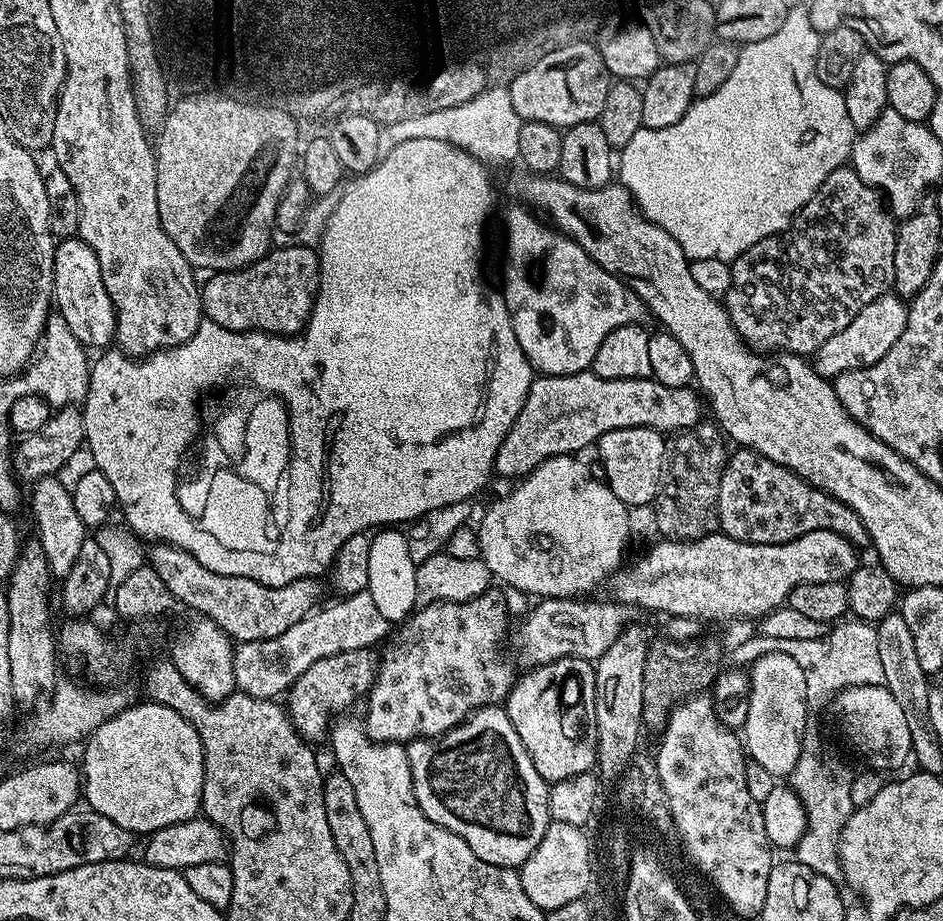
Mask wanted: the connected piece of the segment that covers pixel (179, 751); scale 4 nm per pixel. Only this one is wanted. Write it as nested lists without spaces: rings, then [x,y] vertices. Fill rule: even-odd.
[[[136,702],[125,708],[123,712],[118,713],[114,718],[102,722],[102,726],[98,726],[98,730],[94,730],[91,736],[87,737],[84,746],[84,764],[82,763],[83,799],[85,801],[88,799],[87,807],[91,811],[98,814],[106,814],[106,818],[110,818],[110,822],[118,822],[118,826],[122,826],[134,834],[140,834],[140,832],[149,834],[162,830],[163,827],[174,826],[175,823],[194,819],[201,811],[200,799],[202,798],[202,786],[204,785],[204,751],[202,750],[202,742],[200,741],[200,735],[196,732],[196,728],[190,722],[186,722],[186,718],[182,718],[182,714],[178,714],[161,704],[151,702],[139,704],[139,702]]]

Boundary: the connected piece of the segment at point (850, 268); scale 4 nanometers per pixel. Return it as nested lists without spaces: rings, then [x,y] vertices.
[[[851,166],[834,170],[834,174],[830,174],[830,178],[826,178],[826,182],[822,182],[820,186],[823,192],[816,197],[812,204],[808,205],[807,211],[800,216],[788,235],[757,244],[756,248],[752,248],[752,251],[748,252],[748,255],[744,256],[739,264],[736,264],[735,288],[732,288],[731,294],[724,293],[722,297],[722,303],[728,310],[728,317],[734,330],[738,330],[738,334],[751,348],[765,354],[790,352],[797,356],[807,357],[816,352],[818,346],[822,346],[822,342],[826,342],[826,338],[834,338],[834,334],[838,334],[838,330],[846,330],[846,326],[850,326],[850,322],[859,314],[862,306],[870,306],[870,302],[874,302],[879,296],[889,295],[894,288],[894,246],[896,245],[898,224],[892,213],[889,212],[883,195],[866,182],[862,182],[862,178],[858,178],[858,174]]]

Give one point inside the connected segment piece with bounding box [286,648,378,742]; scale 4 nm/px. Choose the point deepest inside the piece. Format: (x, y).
(333, 683)

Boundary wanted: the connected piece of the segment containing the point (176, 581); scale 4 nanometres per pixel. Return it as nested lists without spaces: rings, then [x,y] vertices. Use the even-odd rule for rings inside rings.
[[[153,543],[147,549],[147,563],[156,571],[158,578],[166,582],[173,601],[193,608],[197,617],[213,620],[233,641],[254,642],[275,638],[294,623],[303,619],[321,603],[319,579],[307,576],[286,586],[262,586],[250,578],[238,578],[230,574],[214,574],[206,570],[194,554],[173,544]]]

